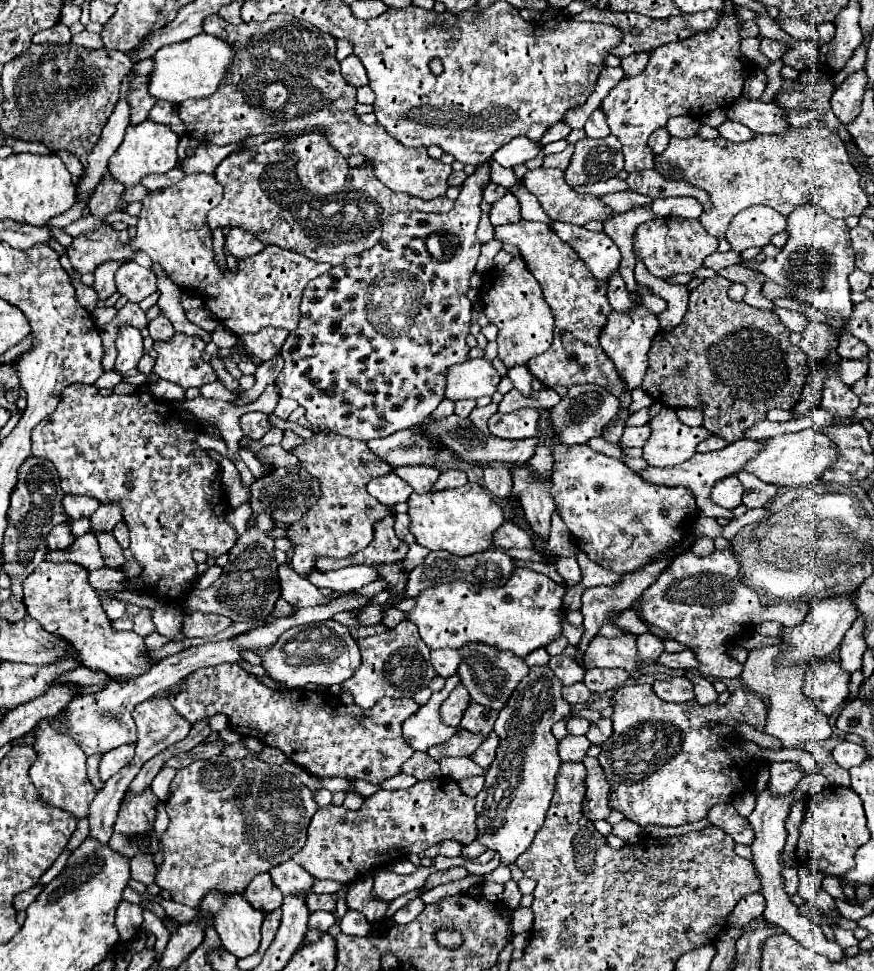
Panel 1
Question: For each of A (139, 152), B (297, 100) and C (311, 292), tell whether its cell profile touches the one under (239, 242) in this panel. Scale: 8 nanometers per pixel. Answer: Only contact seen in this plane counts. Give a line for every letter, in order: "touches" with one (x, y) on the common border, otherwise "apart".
A: apart
B: apart
C: apart

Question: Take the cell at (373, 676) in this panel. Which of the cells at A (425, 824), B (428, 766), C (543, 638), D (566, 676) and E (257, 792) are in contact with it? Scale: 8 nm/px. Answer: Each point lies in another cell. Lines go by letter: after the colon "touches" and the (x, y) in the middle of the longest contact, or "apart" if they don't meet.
A: apart
B: apart
C: touches (419, 634)
D: apart
E: apart

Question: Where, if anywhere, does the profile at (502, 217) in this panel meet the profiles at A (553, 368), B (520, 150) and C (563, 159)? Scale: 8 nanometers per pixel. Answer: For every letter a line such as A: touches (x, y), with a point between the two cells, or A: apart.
A: touches (508, 224)
B: apart
C: apart

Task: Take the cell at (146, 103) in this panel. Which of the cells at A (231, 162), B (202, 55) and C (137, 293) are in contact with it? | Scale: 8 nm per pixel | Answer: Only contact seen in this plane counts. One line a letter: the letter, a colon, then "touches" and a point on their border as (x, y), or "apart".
A: apart
B: touches (147, 90)
C: apart

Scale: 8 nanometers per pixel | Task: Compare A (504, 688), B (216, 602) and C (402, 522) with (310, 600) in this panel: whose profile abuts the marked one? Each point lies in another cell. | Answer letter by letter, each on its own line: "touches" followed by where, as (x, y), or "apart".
A: apart
B: touches (278, 582)
C: apart

